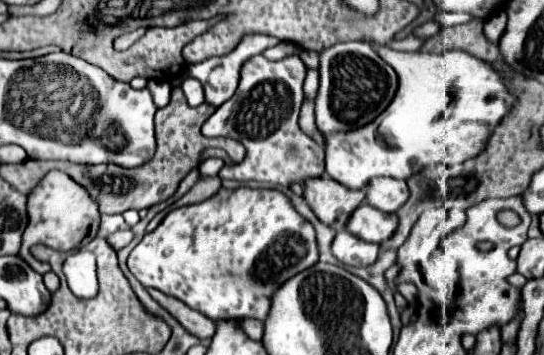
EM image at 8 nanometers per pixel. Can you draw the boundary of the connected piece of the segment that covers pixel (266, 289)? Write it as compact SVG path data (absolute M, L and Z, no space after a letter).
M221 188L213 198L199 202L199 204L191 204L191 206L181 206L171 210L163 222L149 234L143 236L143 240L131 250L127 266L131 270L131 274L145 286L145 288L155 288L167 296L173 296L181 302L185 302L187 306L191 306L193 310L205 314L211 320L247 320L247 318L255 318L259 322L265 322L269 310L271 310L271 298L275 294L275 290L285 284L289 278L293 278L295 274L311 268L315 262L319 260L319 252L317 252L317 242L315 242L315 234L313 234L313 226L309 226L309 222L305 222L305 218L301 214L297 214L297 210L291 206L289 198L279 192L279 190L251 190L251 188L237 188L237 190L225 190Z

